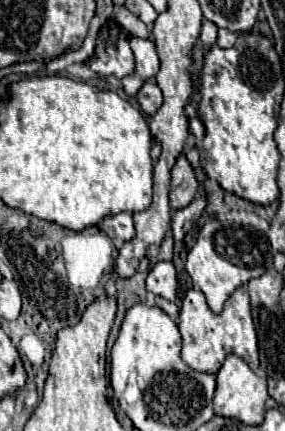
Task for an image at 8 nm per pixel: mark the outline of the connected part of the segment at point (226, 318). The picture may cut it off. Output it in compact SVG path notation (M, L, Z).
M240 286L224 304L222 314L210 312L206 298L200 290L190 290L180 306L180 334L182 334L182 360L196 372L216 374L226 354L238 354L252 370L258 370L258 340L250 316L248 292Z

